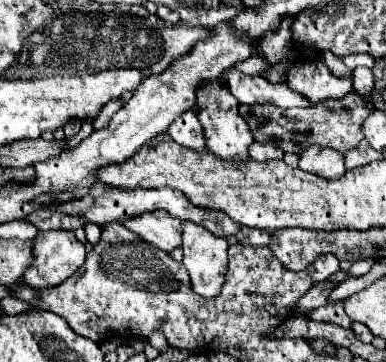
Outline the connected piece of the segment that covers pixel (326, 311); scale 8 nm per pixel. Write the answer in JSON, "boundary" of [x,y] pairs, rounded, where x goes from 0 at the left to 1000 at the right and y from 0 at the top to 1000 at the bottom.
{"boundary":[[[873,829],[873,834],[858,834],[847,845],[832,845],[832,851],[811,856],[806,878],[842,884],[842,890],[868,890],[868,895],[878,895],[889,906],[909,901],[909,884],[894,873],[894,856],[889,856],[889,829]]]}

